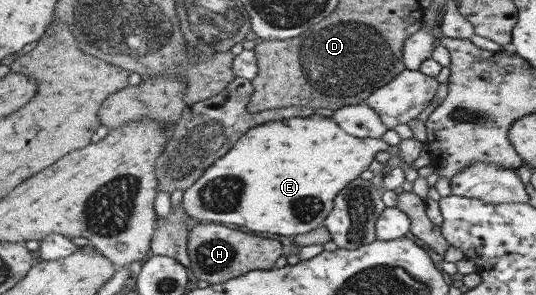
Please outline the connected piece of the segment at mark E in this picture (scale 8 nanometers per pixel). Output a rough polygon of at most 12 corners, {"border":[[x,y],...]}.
{"border":[[262,124],[184,195],[194,221],[320,228],[381,138]]}

